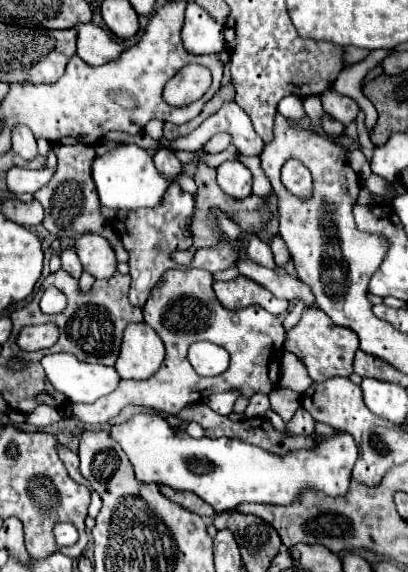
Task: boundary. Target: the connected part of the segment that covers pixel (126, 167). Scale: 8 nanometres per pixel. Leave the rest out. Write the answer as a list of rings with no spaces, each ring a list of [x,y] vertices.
[[[119,143],[105,155],[95,157],[91,163],[91,173],[97,185],[101,205],[111,209],[125,209],[125,211],[141,207],[153,209],[161,205],[161,199],[171,185],[171,181],[167,181],[167,177],[155,169],[153,155],[137,147],[135,143]]]

